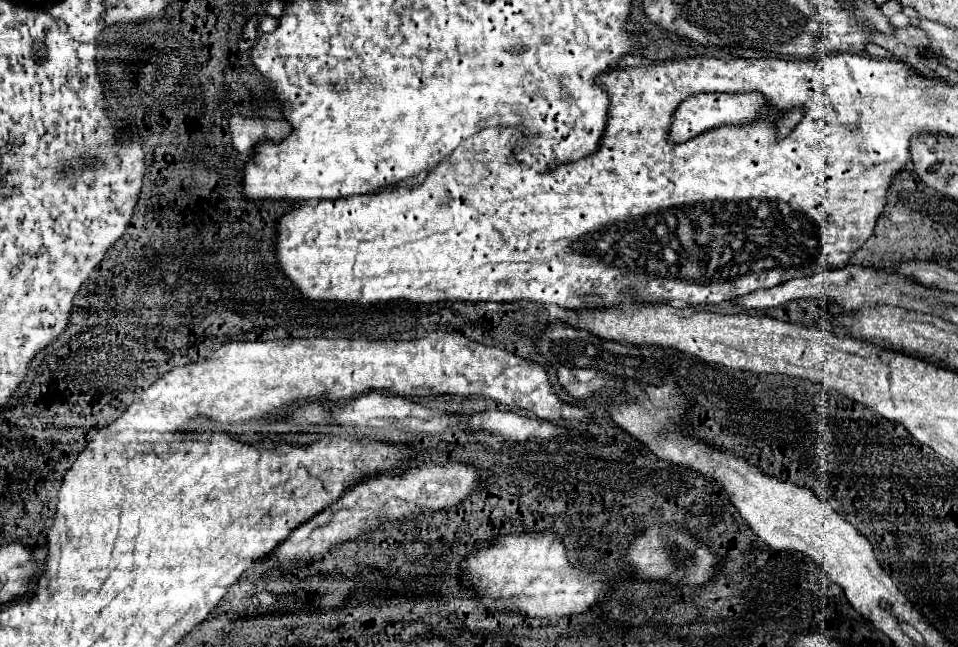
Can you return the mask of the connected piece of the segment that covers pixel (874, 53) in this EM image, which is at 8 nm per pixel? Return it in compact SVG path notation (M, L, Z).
M867 45L867 55L869 57L873 57L873 59L891 59L891 60L897 60L897 61L903 61L900 58L895 57L887 49L883 49L883 47L879 47L879 45Z

